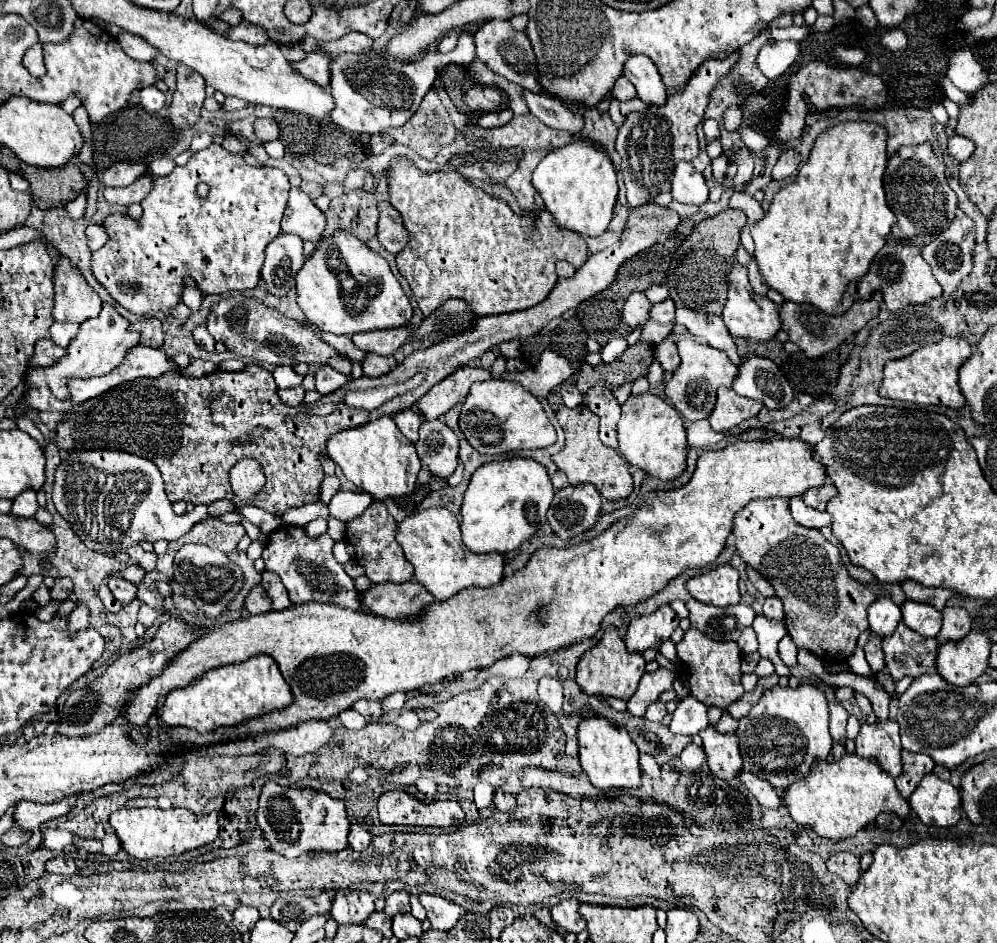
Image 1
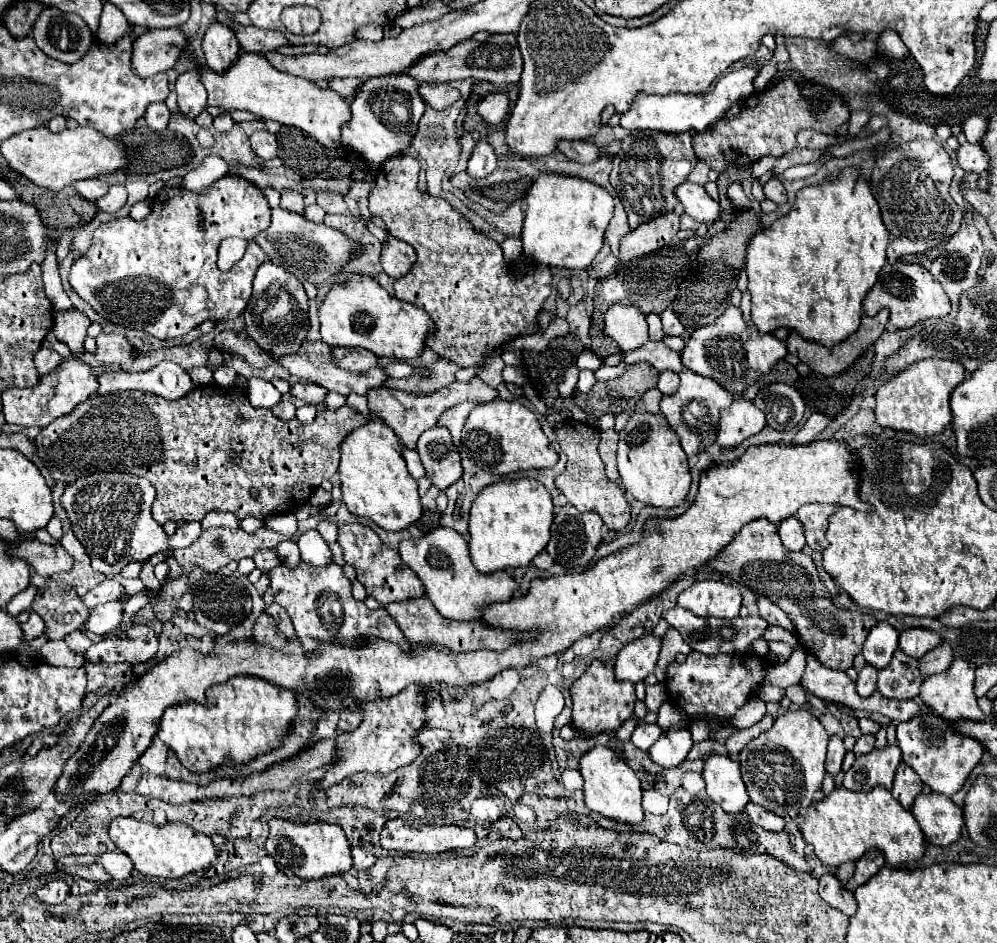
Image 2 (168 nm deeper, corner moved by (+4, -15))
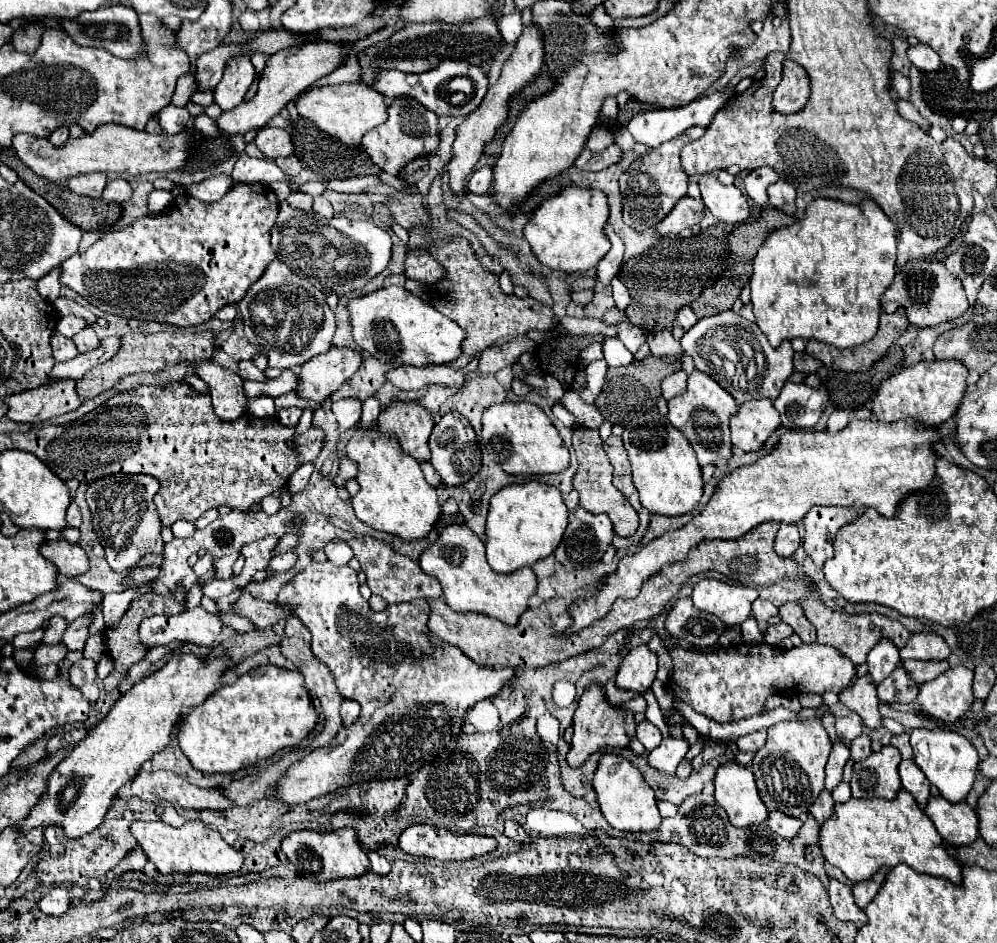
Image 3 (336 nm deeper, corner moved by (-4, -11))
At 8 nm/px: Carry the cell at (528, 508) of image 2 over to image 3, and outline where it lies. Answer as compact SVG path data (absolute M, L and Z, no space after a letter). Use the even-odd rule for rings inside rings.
M529 481L523 485L507 485L493 495L487 525L485 525L485 549L487 563L497 573L513 573L521 567L533 565L537 559L551 555L567 527L569 511L561 499L557 487Z

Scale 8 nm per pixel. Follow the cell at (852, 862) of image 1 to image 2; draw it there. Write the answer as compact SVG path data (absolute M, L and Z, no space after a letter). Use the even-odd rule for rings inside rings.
M827 873L827 875L819 877L819 893L821 893L823 901L827 901L831 907L839 909L847 917L855 915L857 901L855 901L853 893L843 889L843 881L839 881L835 875Z

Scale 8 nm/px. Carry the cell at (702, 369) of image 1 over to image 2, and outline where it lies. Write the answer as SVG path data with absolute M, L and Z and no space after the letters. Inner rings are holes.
M683 369L679 377L681 377L681 385L679 385L677 393L665 395L661 399L661 415L667 419L671 429L679 435L683 451L689 457L693 457L693 455L705 451L711 443L715 443L719 413L721 413L721 409L731 405L733 393L719 387L719 383L713 383L713 379L701 377L689 369Z

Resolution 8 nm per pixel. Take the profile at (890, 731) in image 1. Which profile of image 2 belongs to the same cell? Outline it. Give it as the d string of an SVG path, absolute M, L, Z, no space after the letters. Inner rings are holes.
M897 745L873 749L869 755L859 755L855 759L853 767L843 777L843 787L849 791L871 791L877 785L891 789L899 763L901 749Z

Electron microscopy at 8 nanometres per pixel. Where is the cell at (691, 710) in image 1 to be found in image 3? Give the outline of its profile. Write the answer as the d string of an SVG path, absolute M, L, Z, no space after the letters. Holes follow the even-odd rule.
M665 737L665 739L659 743L659 747L655 747L655 749L649 753L647 761L649 761L649 765L655 767L657 771L673 775L675 769L677 769L677 765L685 759L687 751L689 751L689 741L687 741L685 737L679 737L679 739L675 739L675 737Z

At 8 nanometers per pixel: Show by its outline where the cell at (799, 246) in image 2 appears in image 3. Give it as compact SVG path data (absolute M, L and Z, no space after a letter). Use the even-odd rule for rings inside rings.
M821 197L813 199L805 215L797 223L773 231L753 259L755 265L749 283L755 323L773 347L783 339L795 337L825 341L839 349L867 343L877 333L879 299L895 275L895 245L897 227L873 199L863 199L859 205Z

